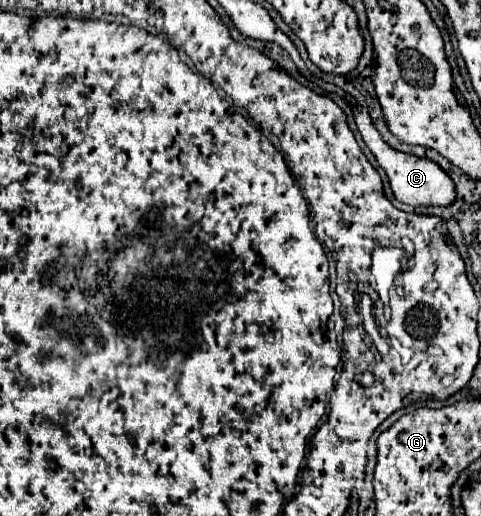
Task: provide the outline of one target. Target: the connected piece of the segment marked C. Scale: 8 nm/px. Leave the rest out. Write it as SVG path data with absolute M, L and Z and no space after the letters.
M362 106L362 110L354 110L354 116L356 116L356 126L362 134L362 140L366 142L366 146L372 150L372 154L376 156L378 164L382 166L382 170L386 172L388 180L390 180L390 186L392 186L392 192L396 196L398 202L402 204L410 204L410 206L428 206L428 204L438 204L438 206L448 206L454 202L456 198L456 192L454 192L454 182L450 180L450 176L432 160L428 160L426 156L424 158L418 158L414 154L404 154L404 152L398 152L394 150L392 146L388 146L382 136L378 134L378 130L374 128L372 124L372 118L368 114L368 110Z

